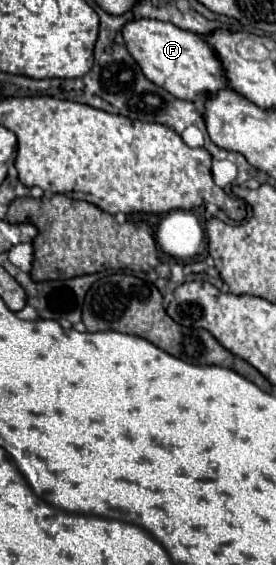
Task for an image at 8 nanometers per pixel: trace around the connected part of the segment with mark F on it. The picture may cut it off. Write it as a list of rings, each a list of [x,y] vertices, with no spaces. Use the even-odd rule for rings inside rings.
[[[140,18],[126,22],[122,36],[130,56],[142,66],[142,72],[150,82],[162,86],[170,94],[190,102],[202,102],[212,96],[216,90],[228,86],[222,66],[204,38],[194,32],[182,30],[170,22],[158,22],[154,18]]]

